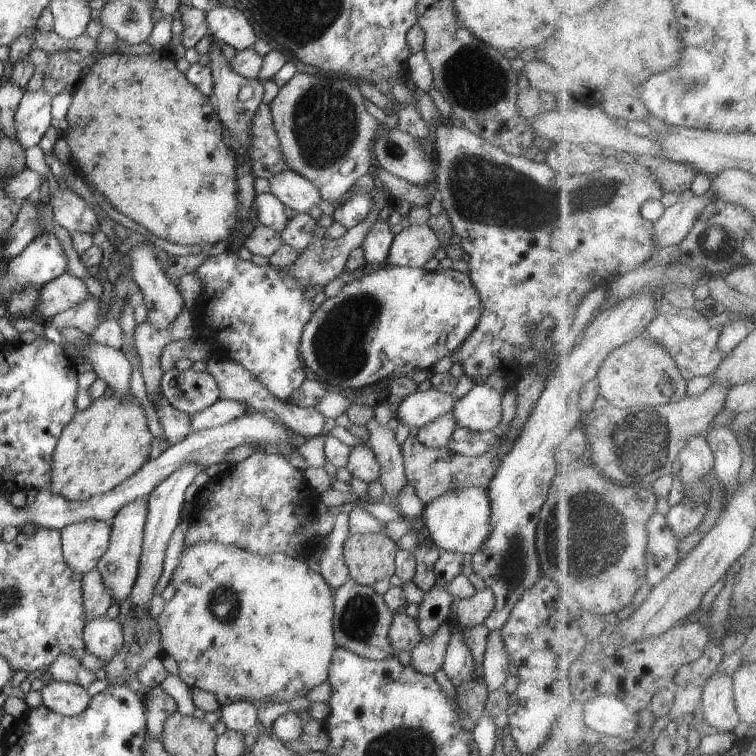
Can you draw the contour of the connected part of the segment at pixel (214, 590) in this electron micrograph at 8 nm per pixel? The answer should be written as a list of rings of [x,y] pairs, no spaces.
[[[216,541],[197,542],[182,551],[180,563],[173,570],[169,582],[173,583],[176,592],[174,597],[164,605],[158,618],[157,628],[161,634],[162,653],[176,660],[180,671],[178,676],[184,681],[184,684],[191,689],[200,688],[200,690],[212,692],[220,707],[234,701],[250,701],[252,704],[288,702],[298,696],[306,696],[314,686],[327,680],[331,660],[337,647],[333,631],[333,592],[325,578],[306,559],[295,559],[284,553],[262,556]]]

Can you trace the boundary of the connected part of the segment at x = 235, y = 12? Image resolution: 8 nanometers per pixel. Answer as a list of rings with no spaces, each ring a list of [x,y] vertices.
[[[218,6],[205,13],[207,34],[214,40],[226,43],[237,51],[250,48],[256,42],[252,28],[242,11],[235,7]]]

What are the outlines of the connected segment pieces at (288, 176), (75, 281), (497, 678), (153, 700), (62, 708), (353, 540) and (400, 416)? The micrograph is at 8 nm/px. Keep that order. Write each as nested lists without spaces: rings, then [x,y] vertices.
[[[290,168],[273,176],[269,182],[270,193],[290,210],[309,213],[320,202],[321,194],[312,181]]]
[[[65,272],[39,288],[36,312],[44,318],[53,318],[55,314],[82,303],[89,296],[82,278]]]
[[[489,631],[480,670],[480,679],[487,686],[488,694],[502,688],[509,675],[510,659],[503,644],[504,641],[499,631]]]
[[[156,686],[147,690],[145,696],[147,740],[160,740],[165,720],[177,711],[176,701]]]
[[[53,681],[40,691],[42,705],[62,716],[82,714],[89,707],[91,694],[87,687],[66,681]]]
[[[350,534],[343,544],[343,559],[349,578],[373,587],[378,580],[394,574],[394,557],[399,546],[386,534]]]
[[[436,389],[416,391],[415,394],[395,402],[394,416],[403,425],[420,428],[437,416],[451,412],[455,402],[454,396]]]

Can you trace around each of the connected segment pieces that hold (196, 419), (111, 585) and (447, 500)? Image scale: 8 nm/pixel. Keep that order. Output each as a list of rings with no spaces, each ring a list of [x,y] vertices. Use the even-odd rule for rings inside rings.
[[[222,399],[216,401],[205,411],[191,416],[191,425],[194,430],[225,425],[231,420],[244,416],[250,412],[246,403],[234,399]]]
[[[147,498],[136,499],[124,505],[113,518],[108,550],[95,566],[112,597],[113,604],[122,604],[132,592],[139,573],[139,558],[143,547],[143,532],[147,519]]]
[[[466,487],[445,492],[423,506],[421,518],[432,542],[442,551],[473,555],[489,537],[493,529],[490,524],[490,501],[487,489]]]

